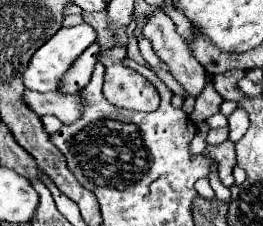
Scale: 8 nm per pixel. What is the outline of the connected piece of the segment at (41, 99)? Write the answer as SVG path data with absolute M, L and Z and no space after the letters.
M24 91L22 101L38 115L54 115L62 123L72 123L80 119L80 95L64 95L60 91L48 91L48 93L34 93L34 91Z

